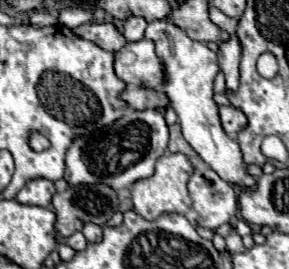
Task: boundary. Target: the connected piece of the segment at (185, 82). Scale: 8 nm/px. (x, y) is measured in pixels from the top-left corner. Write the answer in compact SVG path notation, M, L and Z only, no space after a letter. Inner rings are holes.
M164 21L148 23L146 37L154 41L158 59L164 65L162 91L168 95L172 109L178 113L184 139L224 181L240 189L254 189L256 179L246 169L238 141L224 133L220 125L220 117L218 117L218 107L212 99L212 81L218 73L216 53L210 51L206 43L190 39L180 27L172 23L164 23Z

